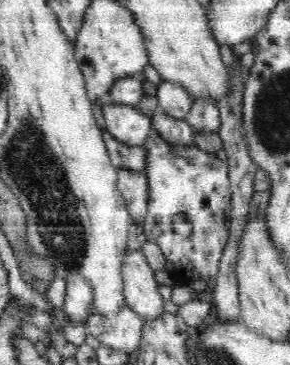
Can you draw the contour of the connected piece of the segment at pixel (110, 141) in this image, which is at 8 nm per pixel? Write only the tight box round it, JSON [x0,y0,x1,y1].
[101,125,146,173]

